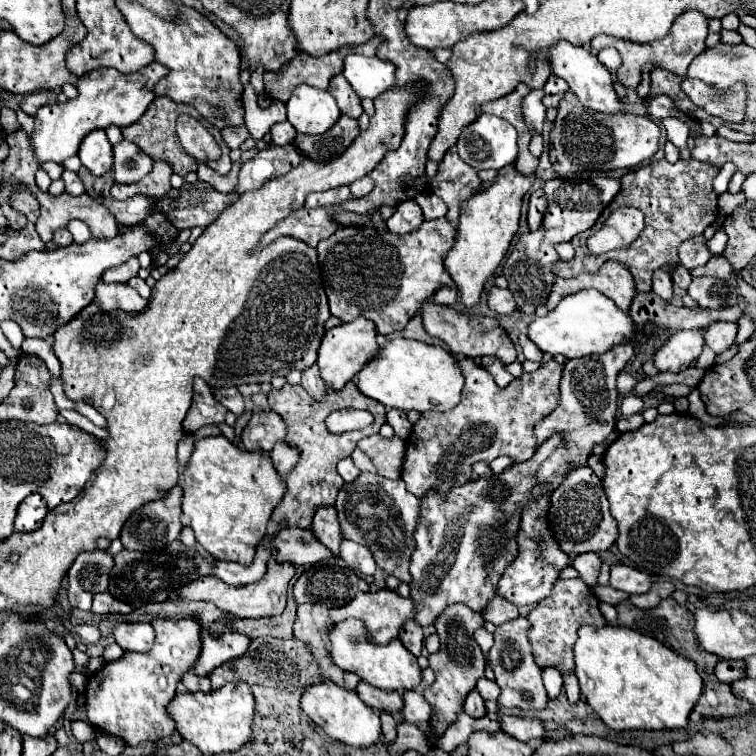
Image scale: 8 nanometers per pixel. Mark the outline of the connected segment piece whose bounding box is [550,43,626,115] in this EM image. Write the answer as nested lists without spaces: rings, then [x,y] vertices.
[[[556,43],[556,47],[550,49],[550,63],[552,63],[554,75],[562,77],[570,85],[570,91],[580,99],[580,103],[584,107],[598,111],[598,113],[608,113],[608,115],[626,113],[624,103],[620,101],[620,97],[614,91],[608,69],[598,61],[596,55],[592,55],[584,47],[574,47],[570,43]]]

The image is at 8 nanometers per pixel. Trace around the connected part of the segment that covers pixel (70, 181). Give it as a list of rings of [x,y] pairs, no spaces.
[[[64,169],[64,173],[62,173],[62,179],[64,179],[64,183],[66,183],[66,193],[70,193],[70,195],[76,195],[76,197],[84,193],[84,185],[82,185],[82,181],[80,181],[78,173]]]

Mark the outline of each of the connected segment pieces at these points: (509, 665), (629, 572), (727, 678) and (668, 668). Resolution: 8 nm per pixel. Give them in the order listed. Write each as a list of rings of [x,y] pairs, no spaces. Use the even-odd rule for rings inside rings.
[[[518,617],[508,623],[498,625],[494,631],[494,645],[490,649],[488,665],[492,667],[492,671],[496,675],[496,683],[502,691],[498,697],[498,705],[520,707],[520,709],[544,709],[548,703],[548,697],[546,697],[546,689],[544,689],[542,677],[540,677],[542,671],[538,669],[538,665],[532,659],[526,629],[528,629],[526,617]]]
[[[612,565],[610,585],[628,595],[640,595],[648,593],[648,589],[654,585],[654,577],[628,565]]]
[[[720,661],[714,669],[716,677],[722,681],[722,683],[734,683],[738,679],[744,679],[746,673],[744,673],[744,663],[742,661]]]
[[[586,625],[586,627],[580,627],[580,629],[578,629],[578,639],[576,639],[576,643],[574,643],[574,663],[576,663],[574,675],[576,675],[578,681],[580,681],[580,689],[582,689],[584,697],[586,697],[586,701],[588,701],[588,705],[590,705],[590,707],[602,717],[602,721],[604,721],[608,727],[612,727],[614,731],[632,731],[634,729],[684,729],[684,727],[688,725],[688,717],[690,717],[690,713],[692,713],[692,707],[696,705],[696,701],[698,701],[698,697],[700,697],[700,693],[702,693],[702,679],[700,679],[700,675],[696,673],[696,667],[692,665],[692,661],[688,661],[688,659],[684,659],[684,657],[672,653],[672,649],[668,649],[666,645],[662,645],[660,641],[656,641],[656,639],[652,639],[652,637],[642,635],[642,633],[638,633],[638,631],[630,631],[630,629],[620,627],[620,625],[616,625],[616,627],[604,625],[604,627],[600,627],[600,629],[588,627],[588,625]]]

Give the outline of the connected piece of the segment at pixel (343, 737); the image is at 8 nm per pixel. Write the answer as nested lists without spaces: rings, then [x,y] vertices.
[[[320,681],[310,685],[302,695],[302,711],[332,739],[342,741],[352,747],[370,747],[380,737],[380,717],[378,713],[360,701],[354,691],[348,691],[332,681]]]

